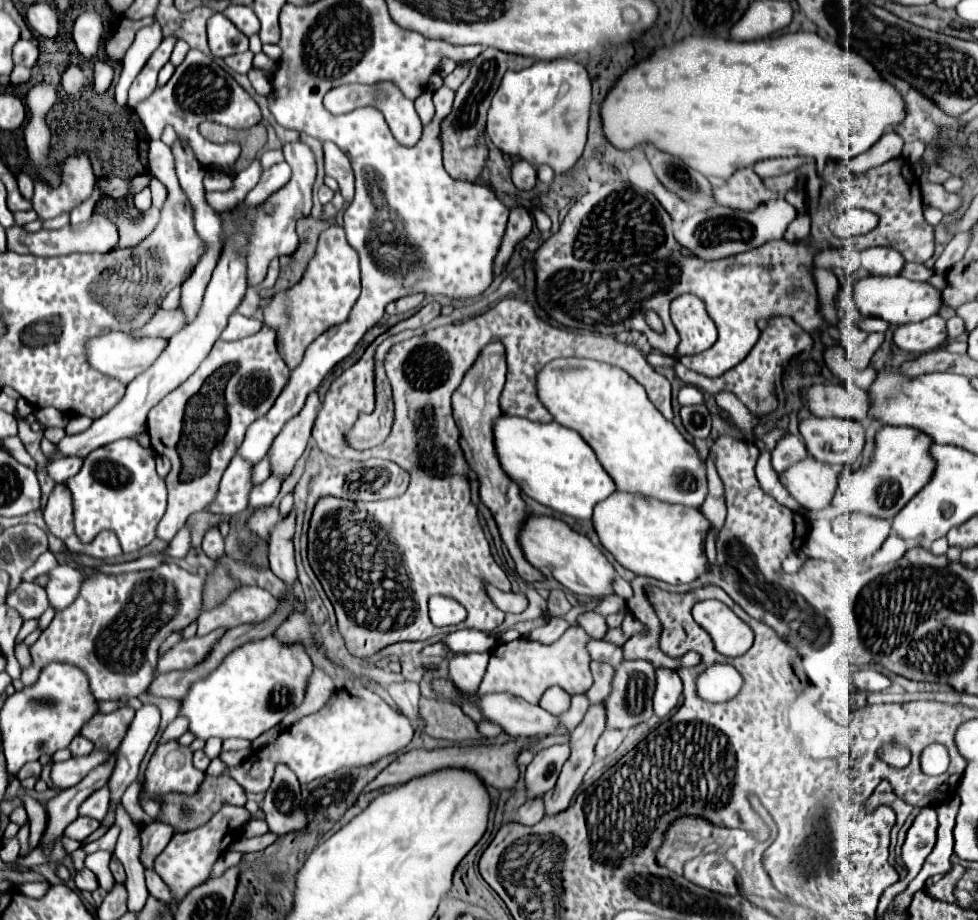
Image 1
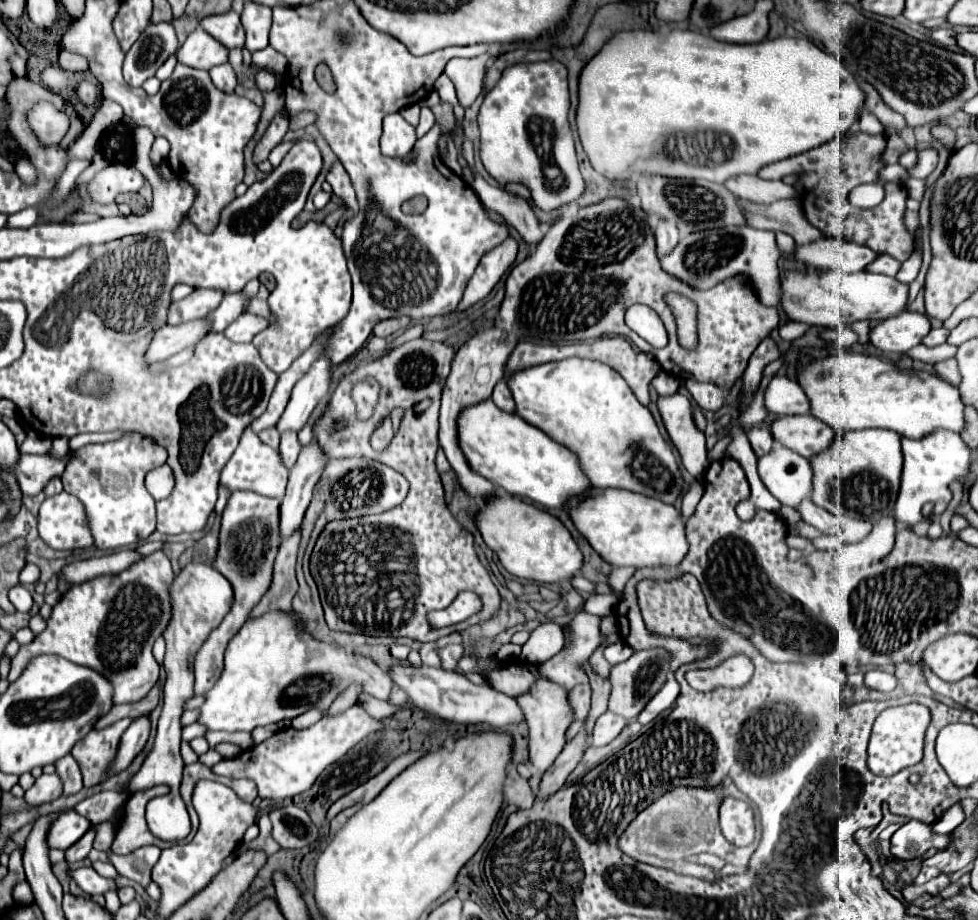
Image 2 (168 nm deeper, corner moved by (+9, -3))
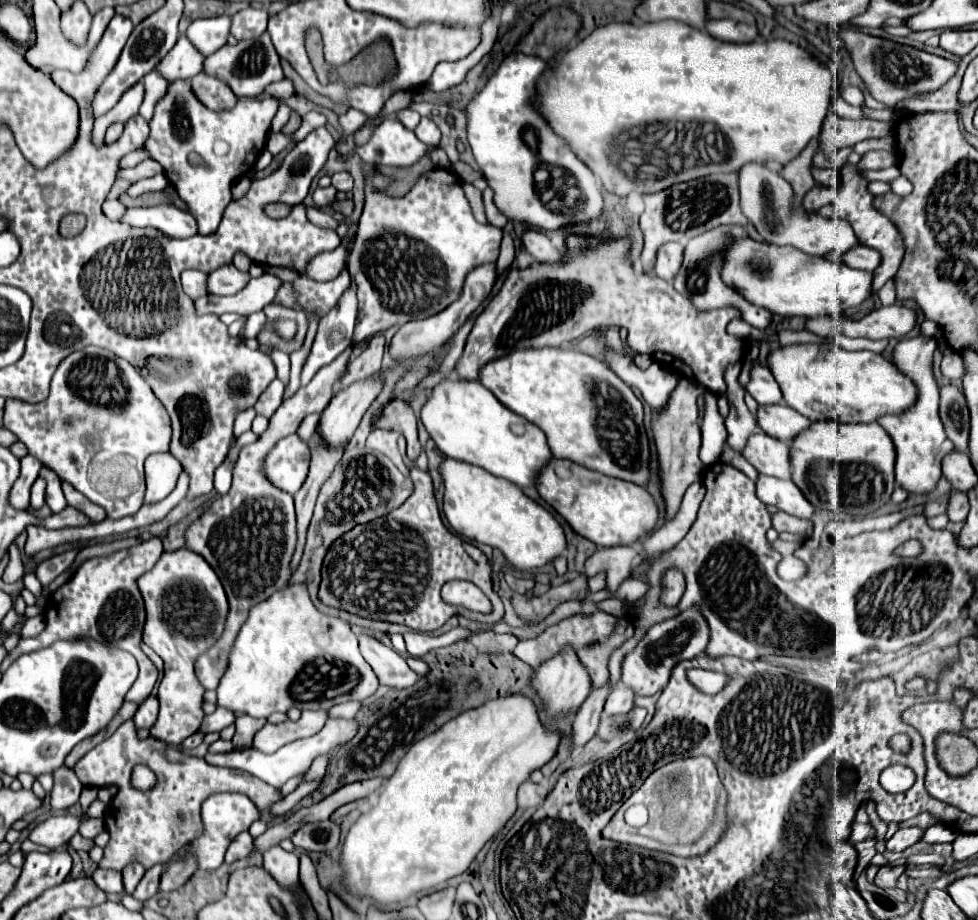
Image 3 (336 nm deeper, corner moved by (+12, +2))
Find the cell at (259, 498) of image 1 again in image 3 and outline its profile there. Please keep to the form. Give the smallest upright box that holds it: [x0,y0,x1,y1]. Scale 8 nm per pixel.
[298,414,320,440]

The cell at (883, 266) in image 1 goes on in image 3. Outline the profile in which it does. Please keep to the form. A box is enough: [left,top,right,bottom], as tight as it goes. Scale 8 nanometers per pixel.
[740,164,858,256]

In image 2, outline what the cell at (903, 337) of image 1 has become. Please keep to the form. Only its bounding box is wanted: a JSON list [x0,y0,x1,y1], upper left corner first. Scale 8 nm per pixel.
[871,313,931,353]

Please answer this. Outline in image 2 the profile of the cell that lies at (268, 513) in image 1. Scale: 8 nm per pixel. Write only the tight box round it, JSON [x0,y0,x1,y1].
[195,493,279,695]

